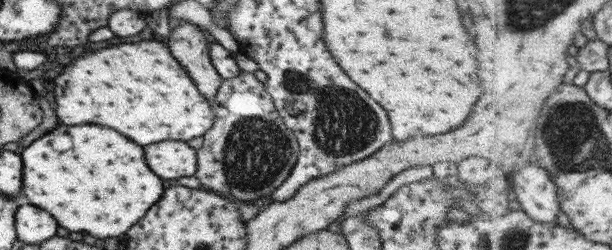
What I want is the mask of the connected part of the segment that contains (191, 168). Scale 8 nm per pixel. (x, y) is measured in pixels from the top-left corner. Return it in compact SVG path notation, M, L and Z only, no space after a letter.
M162 141L144 147L148 167L162 179L194 176L197 170L197 151L182 141Z

